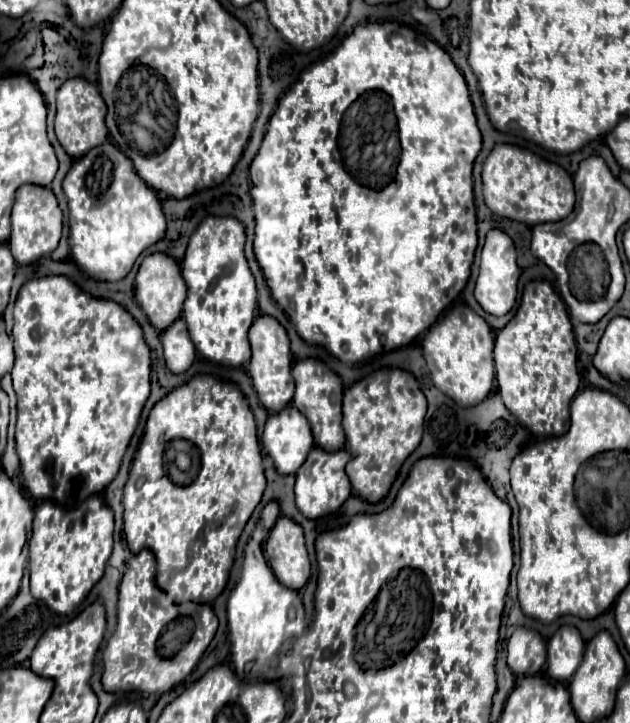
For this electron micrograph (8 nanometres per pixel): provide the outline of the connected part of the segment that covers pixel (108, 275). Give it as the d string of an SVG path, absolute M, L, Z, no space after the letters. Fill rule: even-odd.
M110 141L78 157L64 179L70 223L70 255L90 277L118 281L126 277L138 255L166 231L156 193L140 181L134 165Z

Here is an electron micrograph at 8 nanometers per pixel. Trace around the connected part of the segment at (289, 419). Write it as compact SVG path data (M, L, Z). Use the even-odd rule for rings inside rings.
M294 405L272 413L262 433L262 447L274 459L278 473L296 473L314 447L308 419Z

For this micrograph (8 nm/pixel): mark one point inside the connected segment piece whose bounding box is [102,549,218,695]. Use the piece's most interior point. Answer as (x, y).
(131, 663)

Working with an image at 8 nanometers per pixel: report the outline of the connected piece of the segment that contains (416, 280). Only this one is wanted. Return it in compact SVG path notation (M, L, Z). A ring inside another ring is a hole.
M370 21L364 25L356 25L354 31L338 45L338 49L330 57L308 67L300 75L300 79L284 93L284 97L280 97L278 107L268 121L262 145L250 165L250 195L256 215L254 253L272 291L272 297L290 315L298 335L304 341L324 345L332 355L336 355L344 363L354 365L370 355L380 353L382 349L408 345L412 339L424 333L436 321L436 317L458 297L470 277L470 265L474 261L474 251L478 243L476 209L472 195L472 163L480 153L480 145L482 139L476 127L474 107L464 75L438 43L432 43L428 37L418 35L408 25L396 21Z

